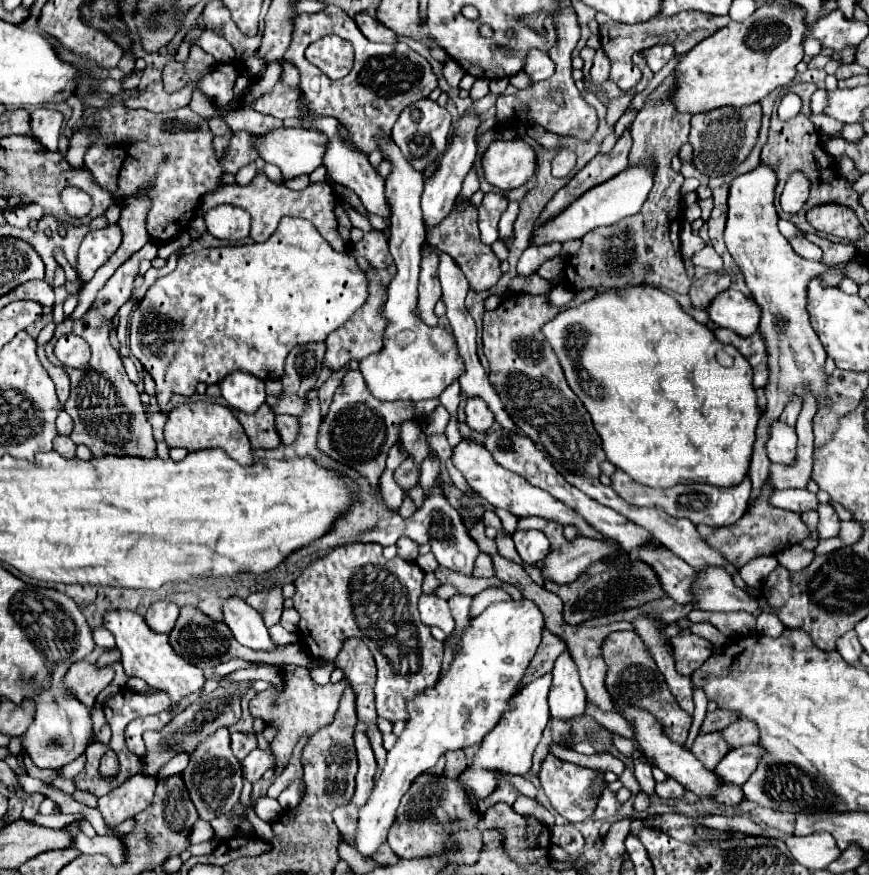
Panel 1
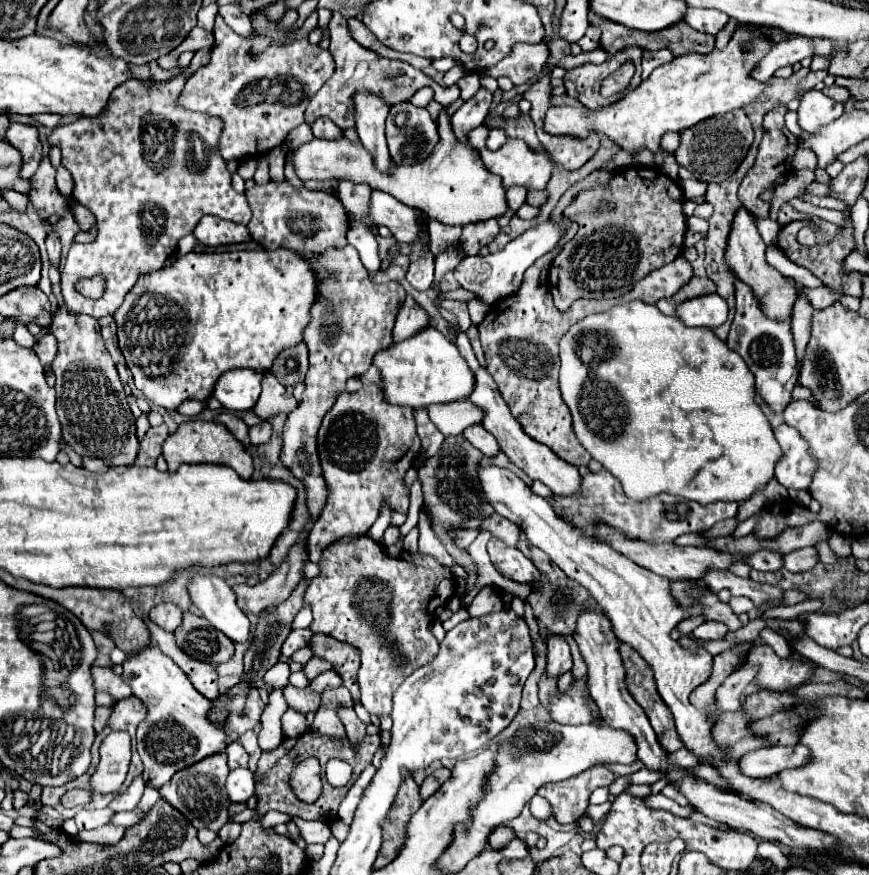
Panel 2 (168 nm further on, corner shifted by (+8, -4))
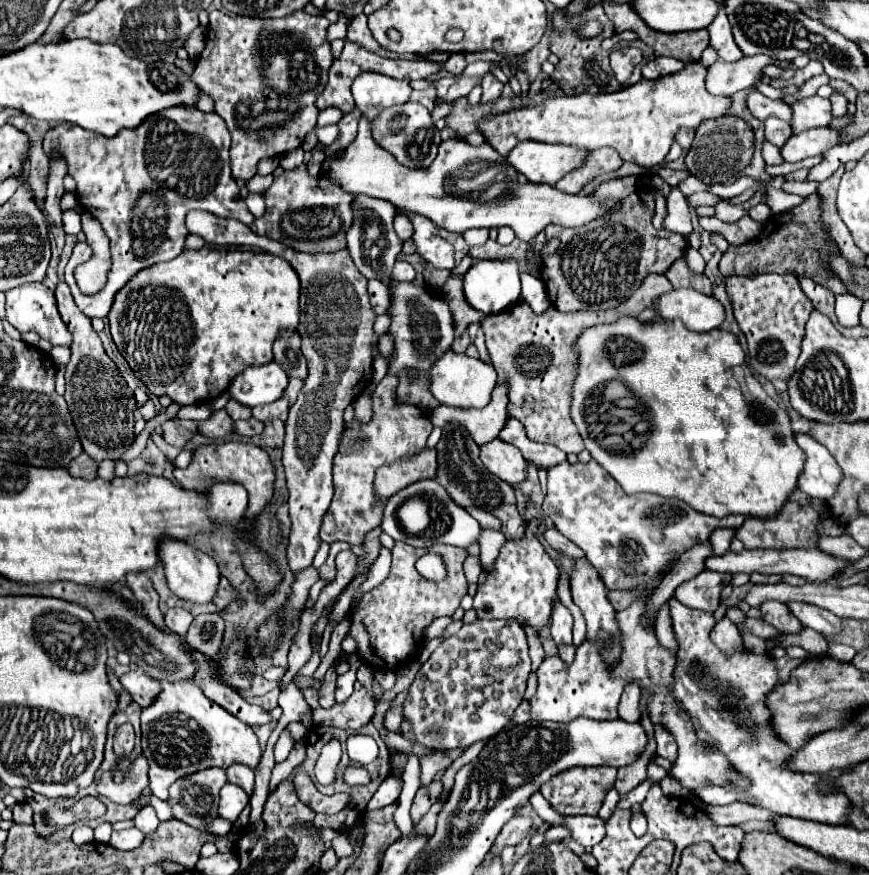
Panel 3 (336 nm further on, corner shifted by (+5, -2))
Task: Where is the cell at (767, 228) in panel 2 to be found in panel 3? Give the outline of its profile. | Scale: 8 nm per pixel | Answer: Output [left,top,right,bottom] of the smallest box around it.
[748,204,772,222]

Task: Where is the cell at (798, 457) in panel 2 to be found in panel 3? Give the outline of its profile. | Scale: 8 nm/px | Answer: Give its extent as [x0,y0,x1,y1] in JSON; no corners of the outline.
[796,434,842,502]

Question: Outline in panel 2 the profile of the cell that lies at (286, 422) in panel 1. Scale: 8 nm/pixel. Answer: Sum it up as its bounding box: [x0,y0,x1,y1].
[249,422,273,444]

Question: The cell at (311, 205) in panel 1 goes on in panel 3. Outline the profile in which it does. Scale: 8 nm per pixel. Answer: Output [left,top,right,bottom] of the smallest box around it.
[250,164,354,254]

